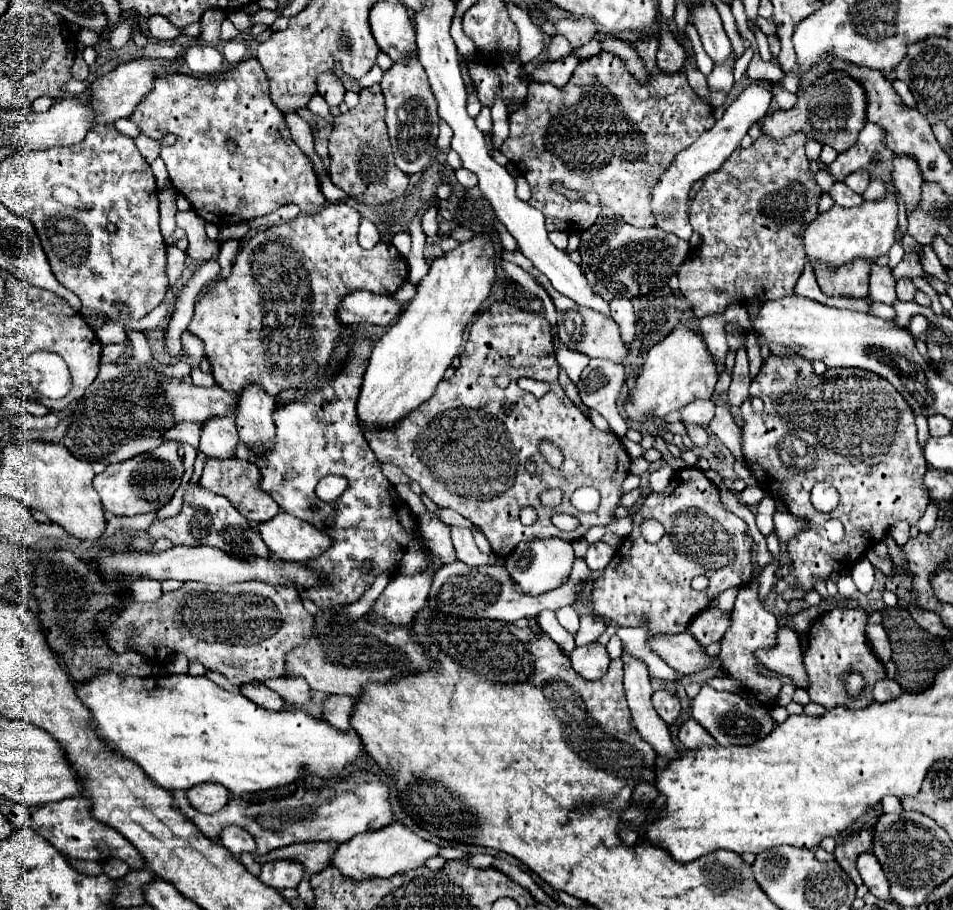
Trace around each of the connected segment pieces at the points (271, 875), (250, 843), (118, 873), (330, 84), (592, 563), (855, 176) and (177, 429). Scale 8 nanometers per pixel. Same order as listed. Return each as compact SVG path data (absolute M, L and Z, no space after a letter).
M275 861L275 863L267 863L261 867L261 875L259 879L267 885L273 887L277 891L281 889L297 889L297 885L303 879L303 869L299 867L299 863L283 863L283 861Z
M225 827L223 835L221 835L221 845L227 847L233 855L241 855L241 853L253 853L255 851L255 839L243 831L241 827Z
M109 859L109 861L103 865L103 871L105 871L111 879L121 879L123 875L129 873L129 867L127 867L127 863L123 863L121 859Z
M331 71L327 73L321 73L317 77L317 93L325 97L325 101L331 105L331 107L337 107L343 103L343 95L345 95L345 87L341 85L339 77Z
M599 541L599 543L589 545L585 561L591 571L603 571L609 565L609 561L613 559L613 555L615 555L615 551L609 545L605 545L603 541Z
M859 169L859 171L851 173L851 175L845 179L845 185L851 187L855 193L861 195L861 193L867 189L867 185L869 185L869 173L867 173L865 169Z
M175 423L171 429L163 433L163 439L167 441L183 441L197 449L199 445L199 427L197 423Z

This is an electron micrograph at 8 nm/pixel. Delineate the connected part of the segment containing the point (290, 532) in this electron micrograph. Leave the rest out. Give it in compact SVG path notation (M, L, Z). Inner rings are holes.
M283 511L275 515L275 519L259 525L259 533L273 555L291 563L315 559L333 543L327 531L319 531L315 525L299 521Z

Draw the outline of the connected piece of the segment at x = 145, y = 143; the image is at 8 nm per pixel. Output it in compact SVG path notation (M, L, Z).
M139 135L139 137L135 137L135 145L137 145L139 153L143 155L143 159L145 159L147 163L151 163L151 161L155 161L155 159L159 157L161 141L155 141L155 139L147 137L147 135Z

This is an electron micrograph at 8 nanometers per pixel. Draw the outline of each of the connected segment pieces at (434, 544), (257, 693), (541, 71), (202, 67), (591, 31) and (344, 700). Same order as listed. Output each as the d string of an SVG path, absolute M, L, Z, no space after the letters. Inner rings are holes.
M425 511L423 515L419 515L419 531L429 551L439 555L445 563L455 561L455 549L451 543L449 525L445 525L435 513Z
M253 681L253 683L247 683L247 685L241 685L241 693L249 699L249 701L253 701L253 703L257 703L259 707L263 707L263 709L271 709L271 711L281 711L283 709L283 699L275 693L275 691L271 691L271 689L267 689L263 683L259 683L259 681Z
M573 53L559 61L545 63L533 73L533 81L539 81L539 83L547 81L547 83L553 83L555 87L563 87L569 81L569 77L573 75L573 69L579 65L579 61L581 61L581 57Z
M197 43L197 45L189 47L183 53L183 61L189 65L189 69L195 75L217 75L223 71L223 57L211 45Z
M559 19L555 21L555 27L557 27L557 35L563 35L569 39L569 43L579 49L583 45L587 45L595 33L599 33L597 25L593 19Z
M329 695L321 703L323 719L337 729L343 729L343 731L349 729L349 717L351 717L353 703L355 703L355 699L347 697L347 695Z

